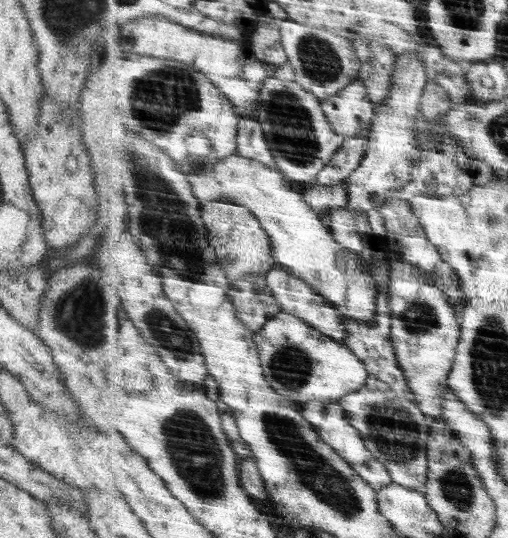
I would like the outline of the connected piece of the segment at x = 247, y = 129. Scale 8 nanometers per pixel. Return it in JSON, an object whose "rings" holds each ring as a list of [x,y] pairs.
{"rings":[[[243,116],[240,122],[237,153],[250,159],[264,161],[265,164],[277,169],[276,156],[265,135],[264,125],[259,118]]]}

